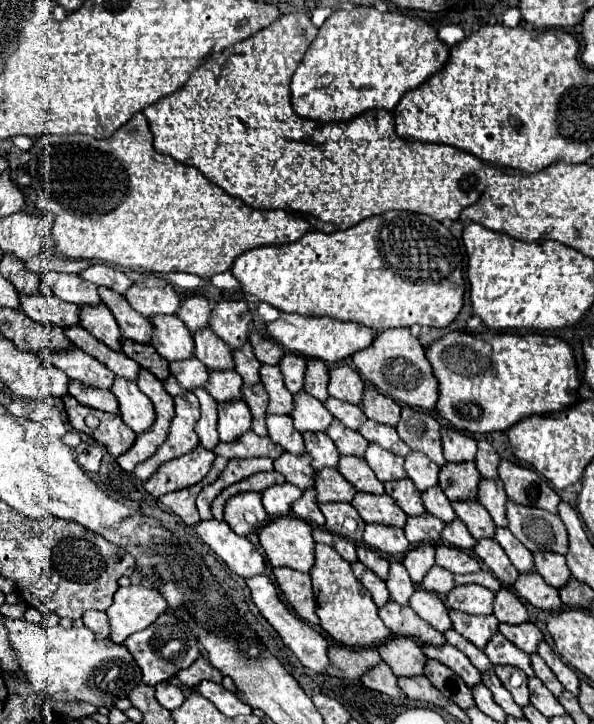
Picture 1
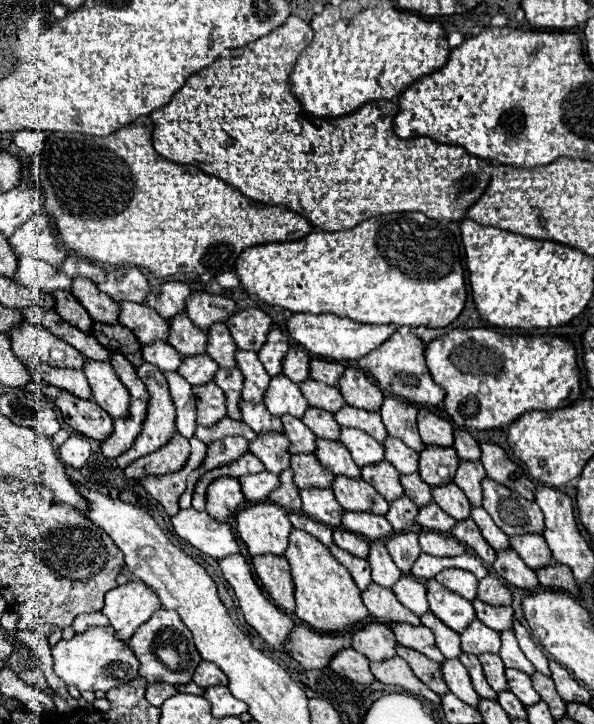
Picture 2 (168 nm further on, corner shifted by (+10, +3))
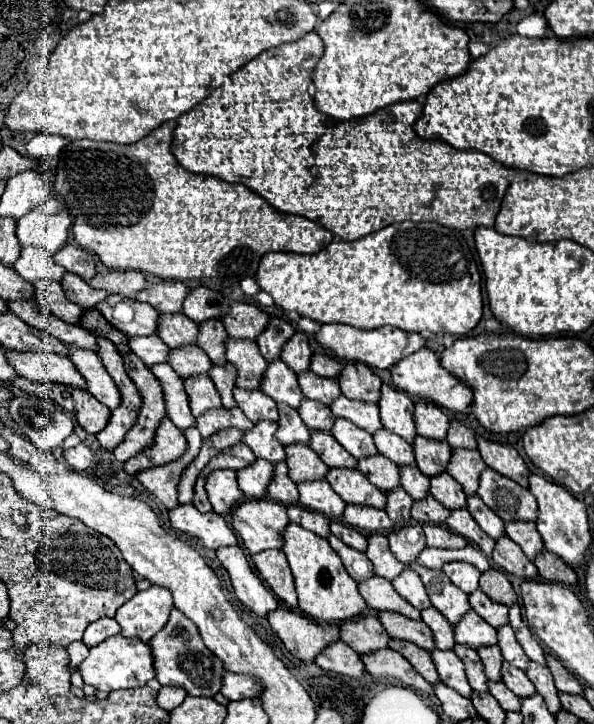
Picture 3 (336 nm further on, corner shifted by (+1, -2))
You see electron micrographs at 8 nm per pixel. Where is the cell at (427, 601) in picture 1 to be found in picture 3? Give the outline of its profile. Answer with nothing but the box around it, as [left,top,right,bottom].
[393,568,431,610]

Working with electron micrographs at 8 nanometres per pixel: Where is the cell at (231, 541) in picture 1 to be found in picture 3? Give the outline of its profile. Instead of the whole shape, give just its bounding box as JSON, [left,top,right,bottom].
[169,504,237,550]

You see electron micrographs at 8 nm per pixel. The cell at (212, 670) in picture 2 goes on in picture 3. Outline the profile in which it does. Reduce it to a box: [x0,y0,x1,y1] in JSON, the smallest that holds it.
[221,672,259,700]

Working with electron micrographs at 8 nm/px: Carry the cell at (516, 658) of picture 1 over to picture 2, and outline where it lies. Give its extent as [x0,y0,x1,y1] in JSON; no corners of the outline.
[460,619,500,653]

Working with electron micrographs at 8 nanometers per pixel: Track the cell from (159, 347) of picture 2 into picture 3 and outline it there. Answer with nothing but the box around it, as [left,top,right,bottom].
[129,336,169,366]

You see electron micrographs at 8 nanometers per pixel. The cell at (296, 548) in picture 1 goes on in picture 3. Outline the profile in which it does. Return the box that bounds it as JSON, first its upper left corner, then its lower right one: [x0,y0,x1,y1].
[231,500,289,554]

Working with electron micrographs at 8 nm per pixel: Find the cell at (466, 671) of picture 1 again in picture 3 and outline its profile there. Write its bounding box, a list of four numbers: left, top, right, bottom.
[379,612,435,650]

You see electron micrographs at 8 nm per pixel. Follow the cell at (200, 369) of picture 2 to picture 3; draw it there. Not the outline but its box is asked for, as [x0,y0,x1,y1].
[169,346,213,378]

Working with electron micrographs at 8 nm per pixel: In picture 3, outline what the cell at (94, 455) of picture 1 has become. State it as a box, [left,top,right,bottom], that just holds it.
[63,442,93,472]

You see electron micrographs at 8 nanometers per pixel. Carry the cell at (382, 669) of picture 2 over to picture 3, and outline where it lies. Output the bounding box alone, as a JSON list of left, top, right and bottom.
[361,648,433,694]

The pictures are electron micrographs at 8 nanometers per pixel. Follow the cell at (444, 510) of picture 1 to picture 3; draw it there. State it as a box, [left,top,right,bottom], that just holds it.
[401,466,431,500]

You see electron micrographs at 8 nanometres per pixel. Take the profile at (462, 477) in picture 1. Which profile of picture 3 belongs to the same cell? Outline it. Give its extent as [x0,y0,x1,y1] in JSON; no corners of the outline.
[413,436,451,478]

